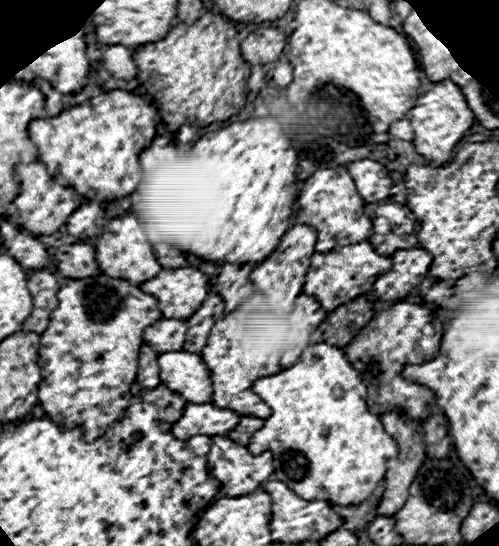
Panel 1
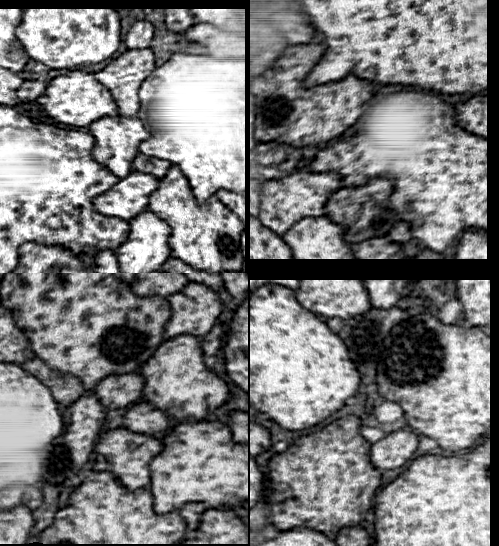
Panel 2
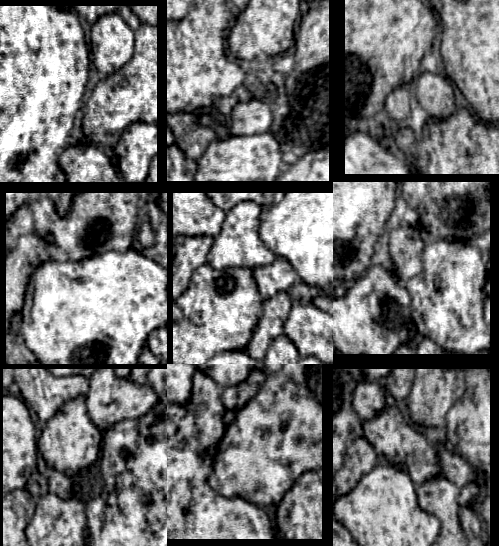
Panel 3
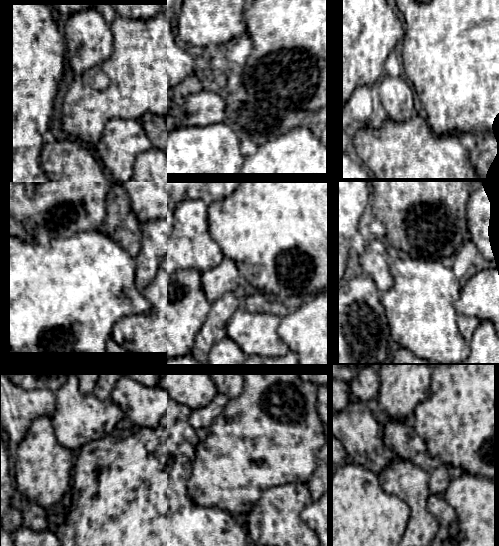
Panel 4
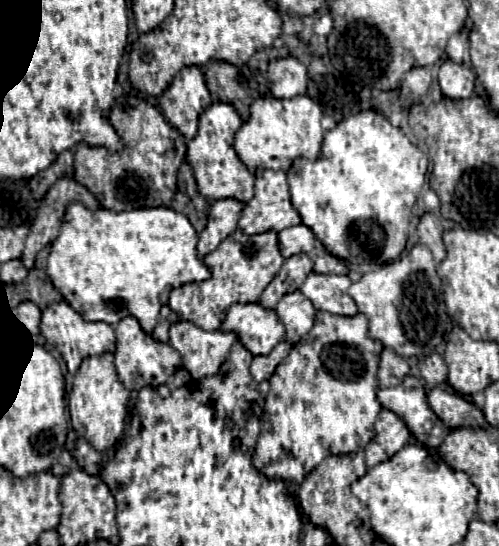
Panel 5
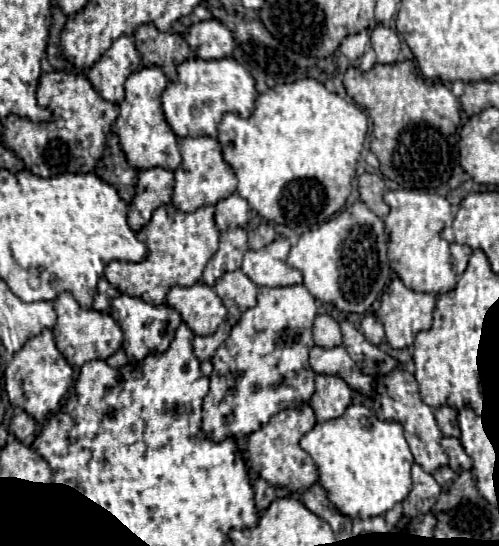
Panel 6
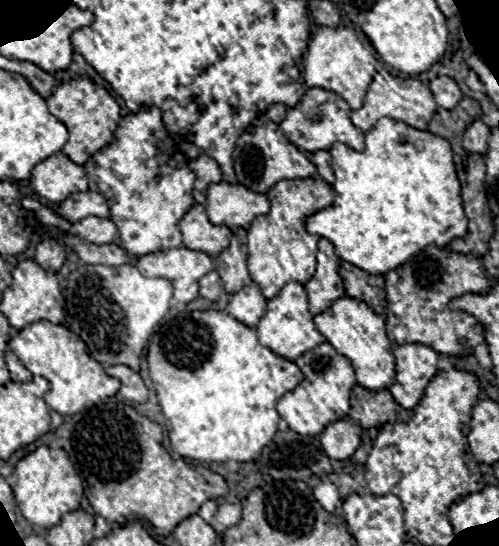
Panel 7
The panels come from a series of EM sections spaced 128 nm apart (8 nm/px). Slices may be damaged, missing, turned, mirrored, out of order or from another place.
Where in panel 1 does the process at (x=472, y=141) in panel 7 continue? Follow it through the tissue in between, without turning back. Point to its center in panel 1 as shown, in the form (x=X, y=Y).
(x=382, y=534)

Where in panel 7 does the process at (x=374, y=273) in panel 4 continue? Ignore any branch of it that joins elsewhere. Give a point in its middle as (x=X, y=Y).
(x=131, y=387)

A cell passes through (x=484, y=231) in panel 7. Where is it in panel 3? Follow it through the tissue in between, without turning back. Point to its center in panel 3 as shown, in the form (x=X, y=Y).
(x=31, y=251)

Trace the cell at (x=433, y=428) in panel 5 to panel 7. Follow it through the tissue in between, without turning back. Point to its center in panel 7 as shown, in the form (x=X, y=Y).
(x=78, y=205)

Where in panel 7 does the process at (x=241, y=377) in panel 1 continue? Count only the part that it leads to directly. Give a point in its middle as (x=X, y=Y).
(x=280, y=251)

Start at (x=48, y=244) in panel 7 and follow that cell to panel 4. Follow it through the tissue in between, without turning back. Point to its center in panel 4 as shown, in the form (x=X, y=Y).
(x=365, y=387)

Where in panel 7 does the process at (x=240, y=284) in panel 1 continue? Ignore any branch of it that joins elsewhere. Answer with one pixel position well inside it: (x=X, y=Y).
(x=247, y=305)

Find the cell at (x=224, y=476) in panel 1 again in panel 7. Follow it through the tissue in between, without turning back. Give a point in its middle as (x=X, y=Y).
(x=320, y=119)

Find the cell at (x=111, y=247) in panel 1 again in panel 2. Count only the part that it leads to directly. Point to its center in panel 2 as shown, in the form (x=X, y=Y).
(x=175, y=378)

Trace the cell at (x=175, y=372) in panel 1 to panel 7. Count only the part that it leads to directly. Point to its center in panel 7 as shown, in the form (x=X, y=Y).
(x=228, y=205)

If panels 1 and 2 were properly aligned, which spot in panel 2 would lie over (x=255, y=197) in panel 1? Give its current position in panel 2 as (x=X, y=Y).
(x=286, y=342)

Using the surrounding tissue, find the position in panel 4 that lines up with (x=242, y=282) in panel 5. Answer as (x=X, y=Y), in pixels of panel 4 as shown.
(x=170, y=324)

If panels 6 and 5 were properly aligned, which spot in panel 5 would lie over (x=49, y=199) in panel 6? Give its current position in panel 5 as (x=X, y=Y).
(x=121, y=225)

